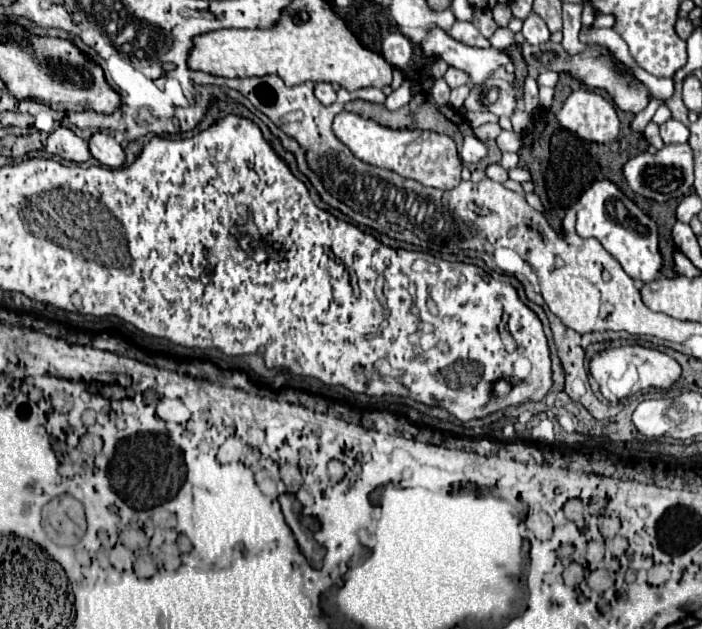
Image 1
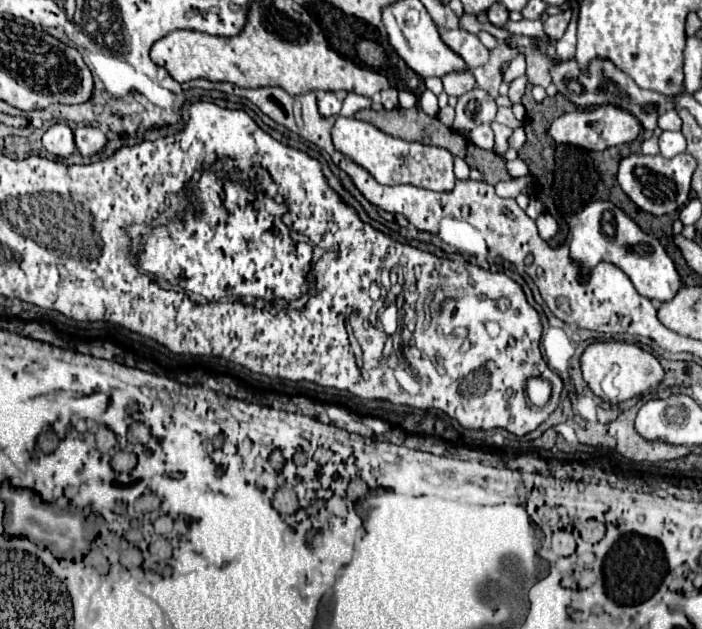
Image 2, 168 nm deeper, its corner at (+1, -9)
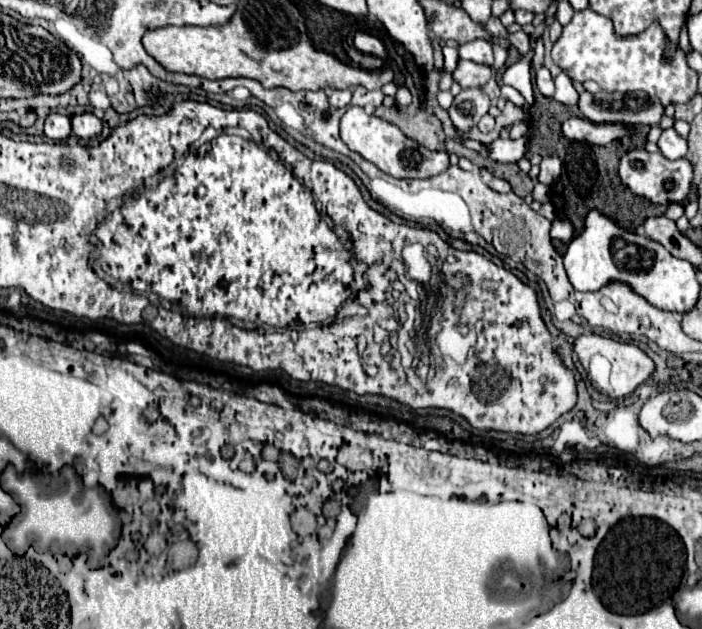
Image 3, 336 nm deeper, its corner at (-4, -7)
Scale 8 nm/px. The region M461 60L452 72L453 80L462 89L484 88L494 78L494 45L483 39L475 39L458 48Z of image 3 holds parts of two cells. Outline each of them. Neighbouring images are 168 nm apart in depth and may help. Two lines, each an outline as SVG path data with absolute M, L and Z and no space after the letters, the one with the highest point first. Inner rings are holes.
M475 39L465 44L460 44L458 48L461 60L474 61L482 65L493 66L494 45L483 39Z
M460 60L457 67L452 72L453 80L462 89L484 88L484 86L494 78L495 71L492 66L482 65L469 60Z

